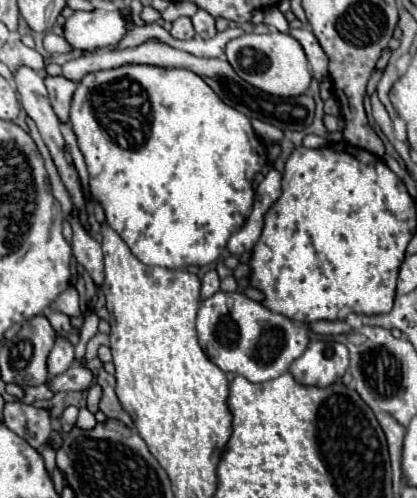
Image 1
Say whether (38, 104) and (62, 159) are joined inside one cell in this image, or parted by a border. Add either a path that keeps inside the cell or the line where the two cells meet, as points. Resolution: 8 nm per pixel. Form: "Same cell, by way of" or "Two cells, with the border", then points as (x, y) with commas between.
Same cell, by way of (38, 114), (52, 145)

